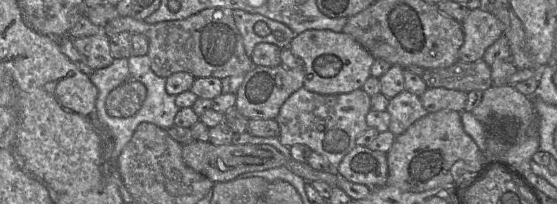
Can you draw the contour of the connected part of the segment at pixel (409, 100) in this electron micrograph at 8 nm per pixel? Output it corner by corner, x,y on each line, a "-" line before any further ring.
404,90
389,100
389,131
395,136
404,133
409,126
428,114
419,96

